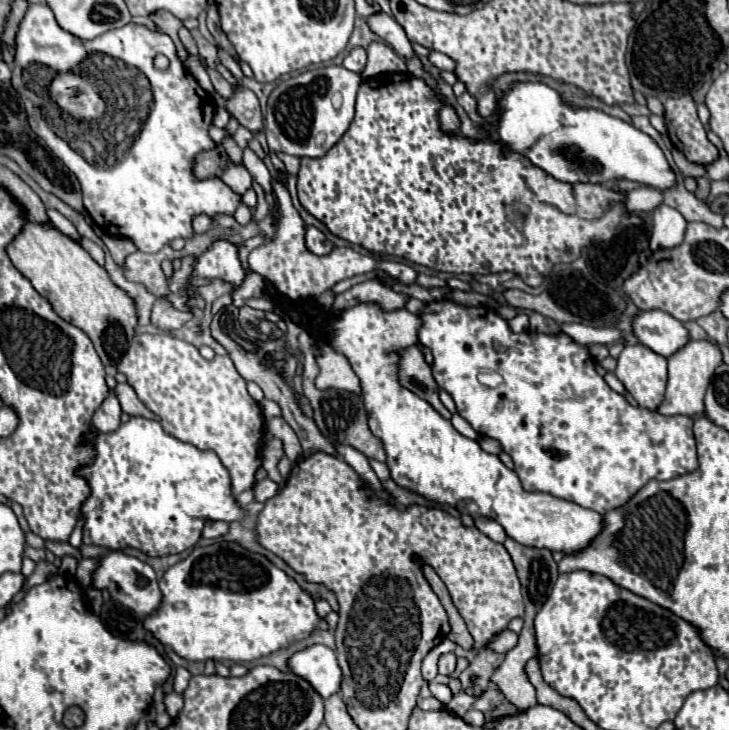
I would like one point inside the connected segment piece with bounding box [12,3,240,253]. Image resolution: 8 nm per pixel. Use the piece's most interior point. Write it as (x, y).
(129, 132)

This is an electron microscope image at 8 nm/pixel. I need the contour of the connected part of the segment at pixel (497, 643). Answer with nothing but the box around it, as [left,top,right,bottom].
[488,629,518,653]

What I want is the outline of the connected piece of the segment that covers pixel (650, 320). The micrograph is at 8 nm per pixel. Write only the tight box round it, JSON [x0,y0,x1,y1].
[632,309,688,357]

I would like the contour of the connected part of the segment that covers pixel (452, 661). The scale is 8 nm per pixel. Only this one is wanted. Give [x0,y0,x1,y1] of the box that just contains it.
[438,653,456,677]

